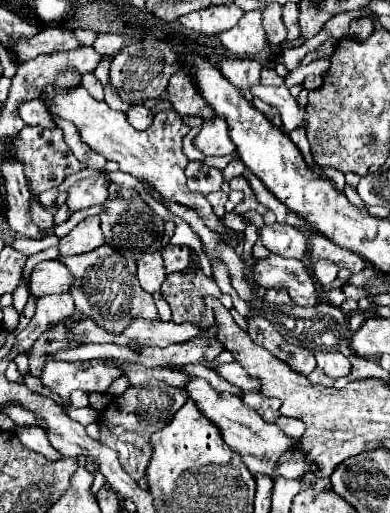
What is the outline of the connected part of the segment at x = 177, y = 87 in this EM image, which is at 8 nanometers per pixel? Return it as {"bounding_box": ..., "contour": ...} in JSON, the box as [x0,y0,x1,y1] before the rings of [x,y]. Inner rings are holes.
{"bounding_box":[167,71,215,121],"contour":[[[177,71],[169,79],[167,97],[171,103],[171,109],[181,117],[201,117],[203,121],[209,121],[215,117],[213,109],[207,107],[203,97],[195,91],[191,79],[185,75],[185,71]]]}

